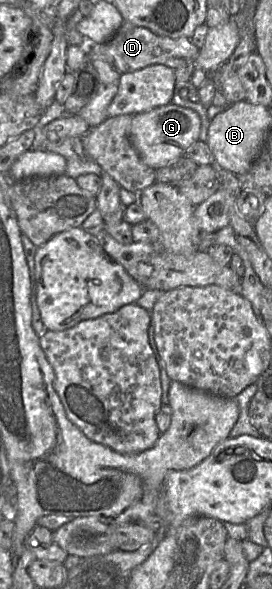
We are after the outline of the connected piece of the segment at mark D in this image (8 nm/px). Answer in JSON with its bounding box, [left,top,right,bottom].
[90,22,199,73]

